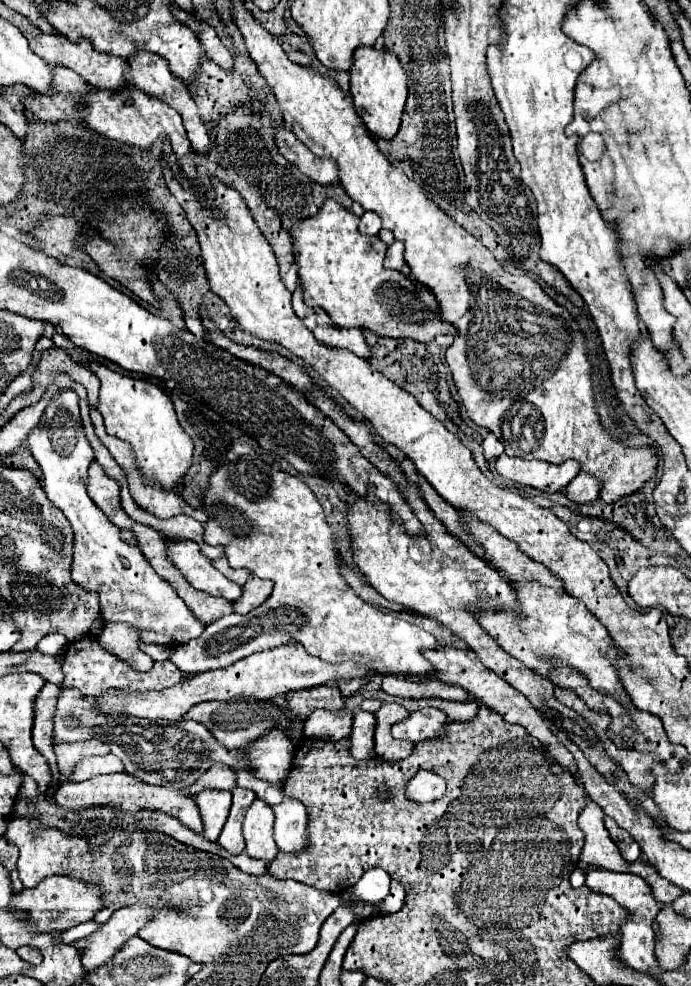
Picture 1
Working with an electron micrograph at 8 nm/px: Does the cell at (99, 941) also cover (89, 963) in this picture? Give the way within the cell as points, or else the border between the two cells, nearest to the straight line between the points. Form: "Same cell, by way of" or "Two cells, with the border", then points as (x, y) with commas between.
Same cell, by way of (97, 952)

